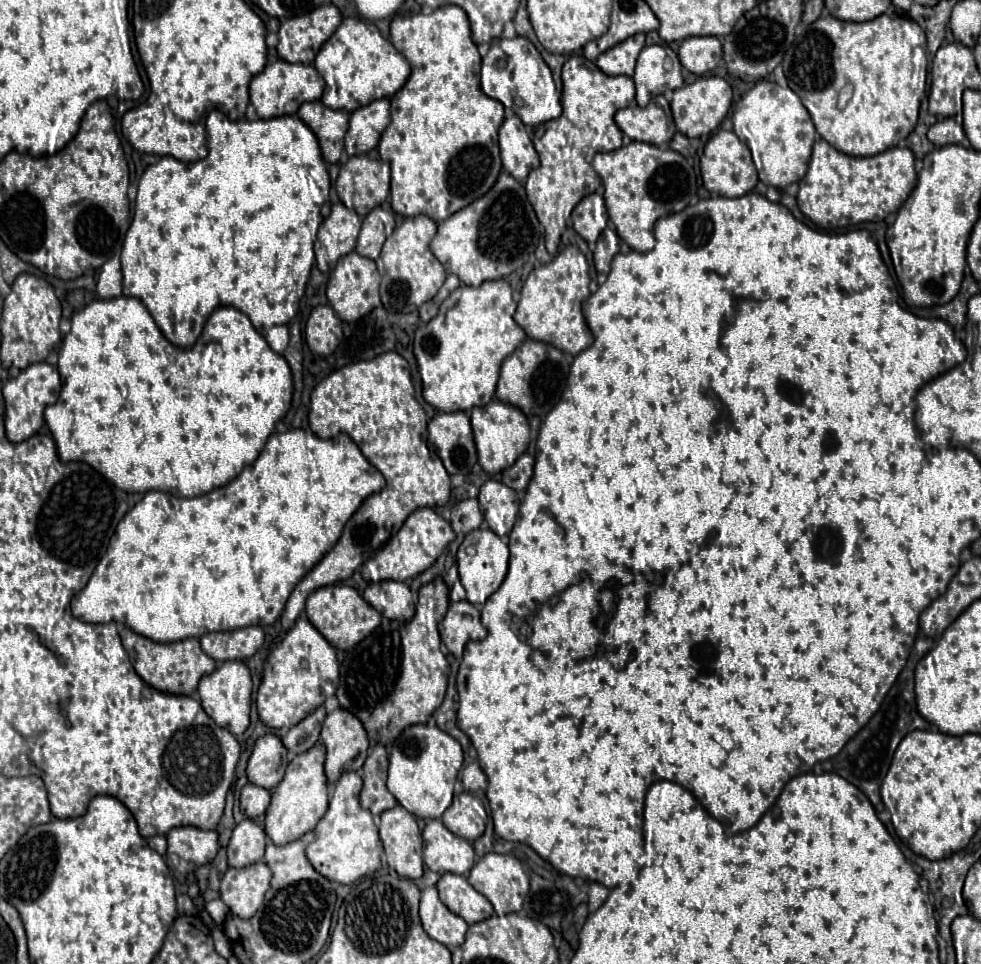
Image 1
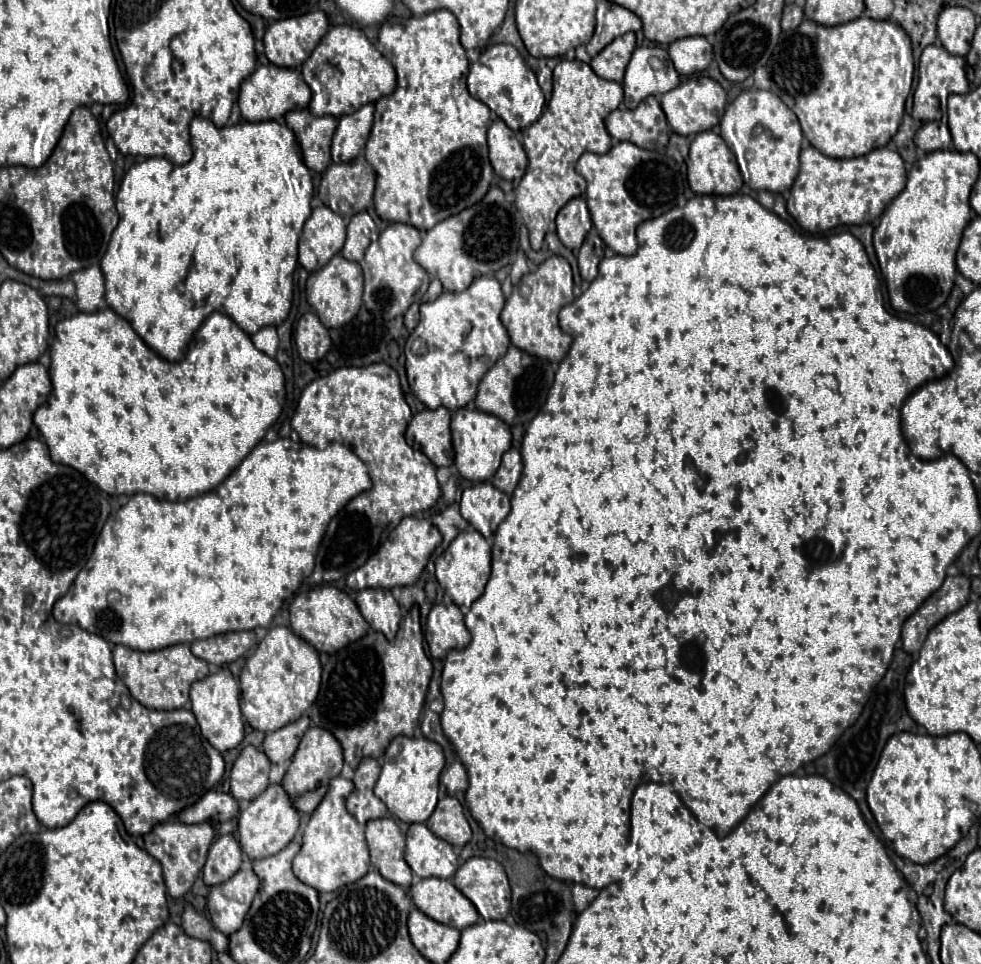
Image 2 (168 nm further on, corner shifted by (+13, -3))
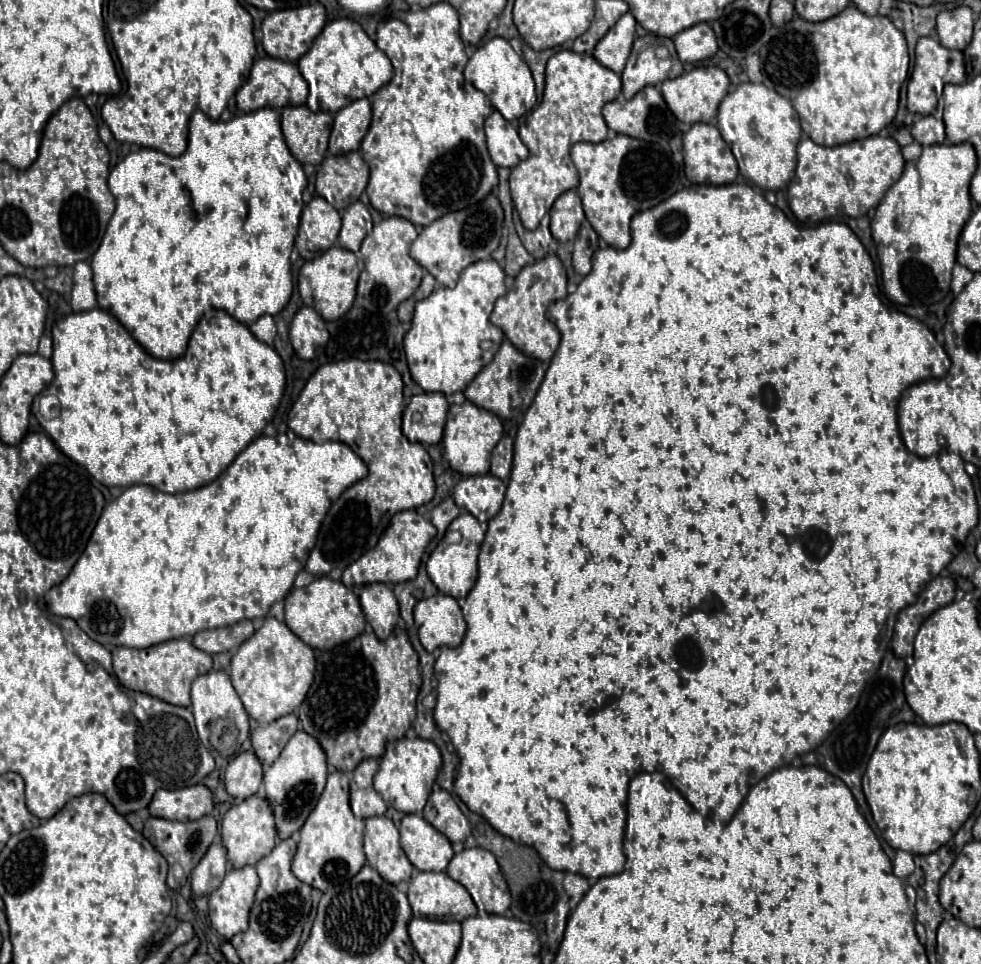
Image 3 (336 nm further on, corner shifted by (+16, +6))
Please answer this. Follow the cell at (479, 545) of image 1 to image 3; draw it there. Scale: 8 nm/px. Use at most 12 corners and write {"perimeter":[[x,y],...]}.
{"perimeter":[[460,514],[426,562],[428,576],[452,598],[478,578],[485,531]]}

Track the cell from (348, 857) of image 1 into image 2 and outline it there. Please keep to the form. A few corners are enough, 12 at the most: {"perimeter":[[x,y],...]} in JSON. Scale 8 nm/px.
{"perimeter":[[331,779],[293,871],[319,893],[369,871],[365,831]]}

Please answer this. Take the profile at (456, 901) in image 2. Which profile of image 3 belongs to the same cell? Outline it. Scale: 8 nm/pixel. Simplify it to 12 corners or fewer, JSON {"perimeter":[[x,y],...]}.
{"perimeter":[[418,872],[414,916],[456,922],[476,916],[468,890],[446,872]]}

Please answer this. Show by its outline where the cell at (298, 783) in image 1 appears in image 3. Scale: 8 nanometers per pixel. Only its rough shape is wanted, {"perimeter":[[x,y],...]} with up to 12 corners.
{"perimeter":[[264,796],[234,804],[222,818],[232,866],[254,866],[276,846]]}

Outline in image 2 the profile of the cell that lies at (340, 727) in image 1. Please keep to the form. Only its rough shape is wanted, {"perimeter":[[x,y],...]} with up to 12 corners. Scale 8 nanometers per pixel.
{"perimeter":[[311,727],[281,785],[293,807],[315,811],[341,773],[343,751]]}

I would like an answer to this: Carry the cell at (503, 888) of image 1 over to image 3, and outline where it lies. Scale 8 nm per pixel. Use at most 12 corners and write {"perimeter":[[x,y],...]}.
{"perimeter":[[458,852],[446,874],[480,914],[504,914],[510,892],[492,852]]}

